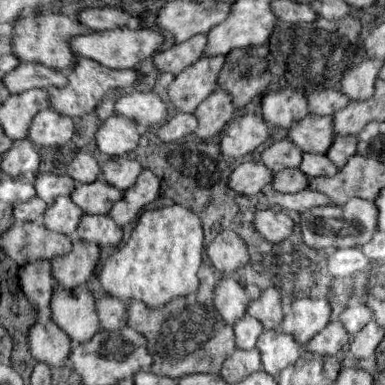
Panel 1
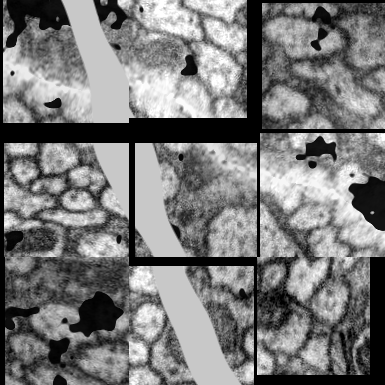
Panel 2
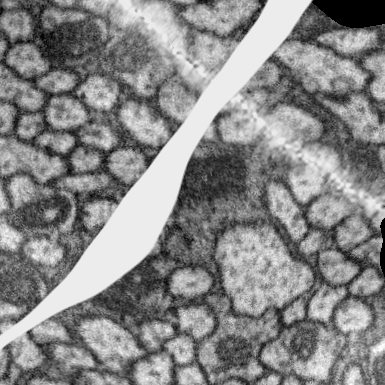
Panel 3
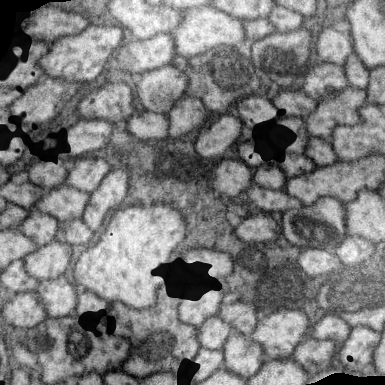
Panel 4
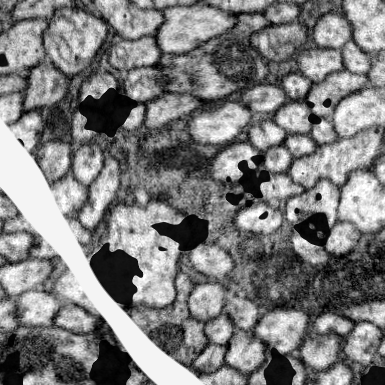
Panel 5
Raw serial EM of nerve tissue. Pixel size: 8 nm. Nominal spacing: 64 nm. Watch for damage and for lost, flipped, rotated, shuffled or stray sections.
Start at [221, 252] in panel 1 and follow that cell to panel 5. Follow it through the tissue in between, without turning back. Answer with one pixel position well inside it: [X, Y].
[212, 261]

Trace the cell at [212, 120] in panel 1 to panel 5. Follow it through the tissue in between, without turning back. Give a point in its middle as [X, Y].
[173, 106]

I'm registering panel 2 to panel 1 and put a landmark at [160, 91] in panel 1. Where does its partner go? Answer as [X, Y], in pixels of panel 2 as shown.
[242, 69]

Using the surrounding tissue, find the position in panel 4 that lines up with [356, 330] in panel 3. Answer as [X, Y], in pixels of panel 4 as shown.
[24, 327]

